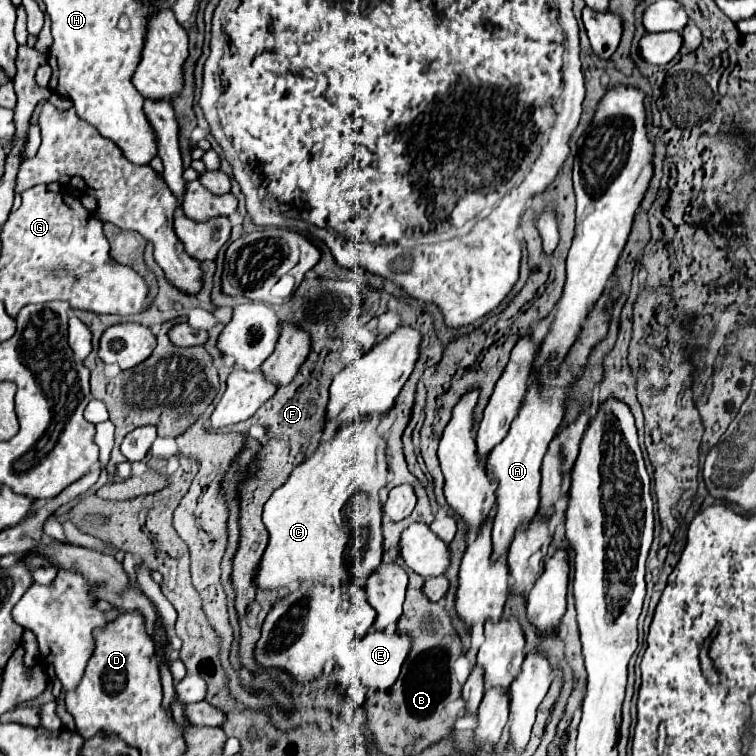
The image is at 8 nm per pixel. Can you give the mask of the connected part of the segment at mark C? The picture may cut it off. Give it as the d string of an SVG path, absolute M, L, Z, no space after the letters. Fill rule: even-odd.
M380 417L358 419L334 433L330 441L322 441L312 457L306 457L298 465L290 479L272 493L272 499L264 505L264 525L268 529L268 547L256 567L252 583L264 591L288 587L294 581L322 583L328 587L342 587L352 579L366 581L382 563L382 511L380 511L380 487L386 485L386 443L376 433Z

